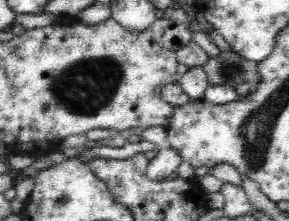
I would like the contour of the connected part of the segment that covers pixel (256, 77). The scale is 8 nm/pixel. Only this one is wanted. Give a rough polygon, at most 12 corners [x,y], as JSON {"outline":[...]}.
{"outline":[[231,47],[208,56],[202,69],[210,85],[257,91],[258,63]]}

